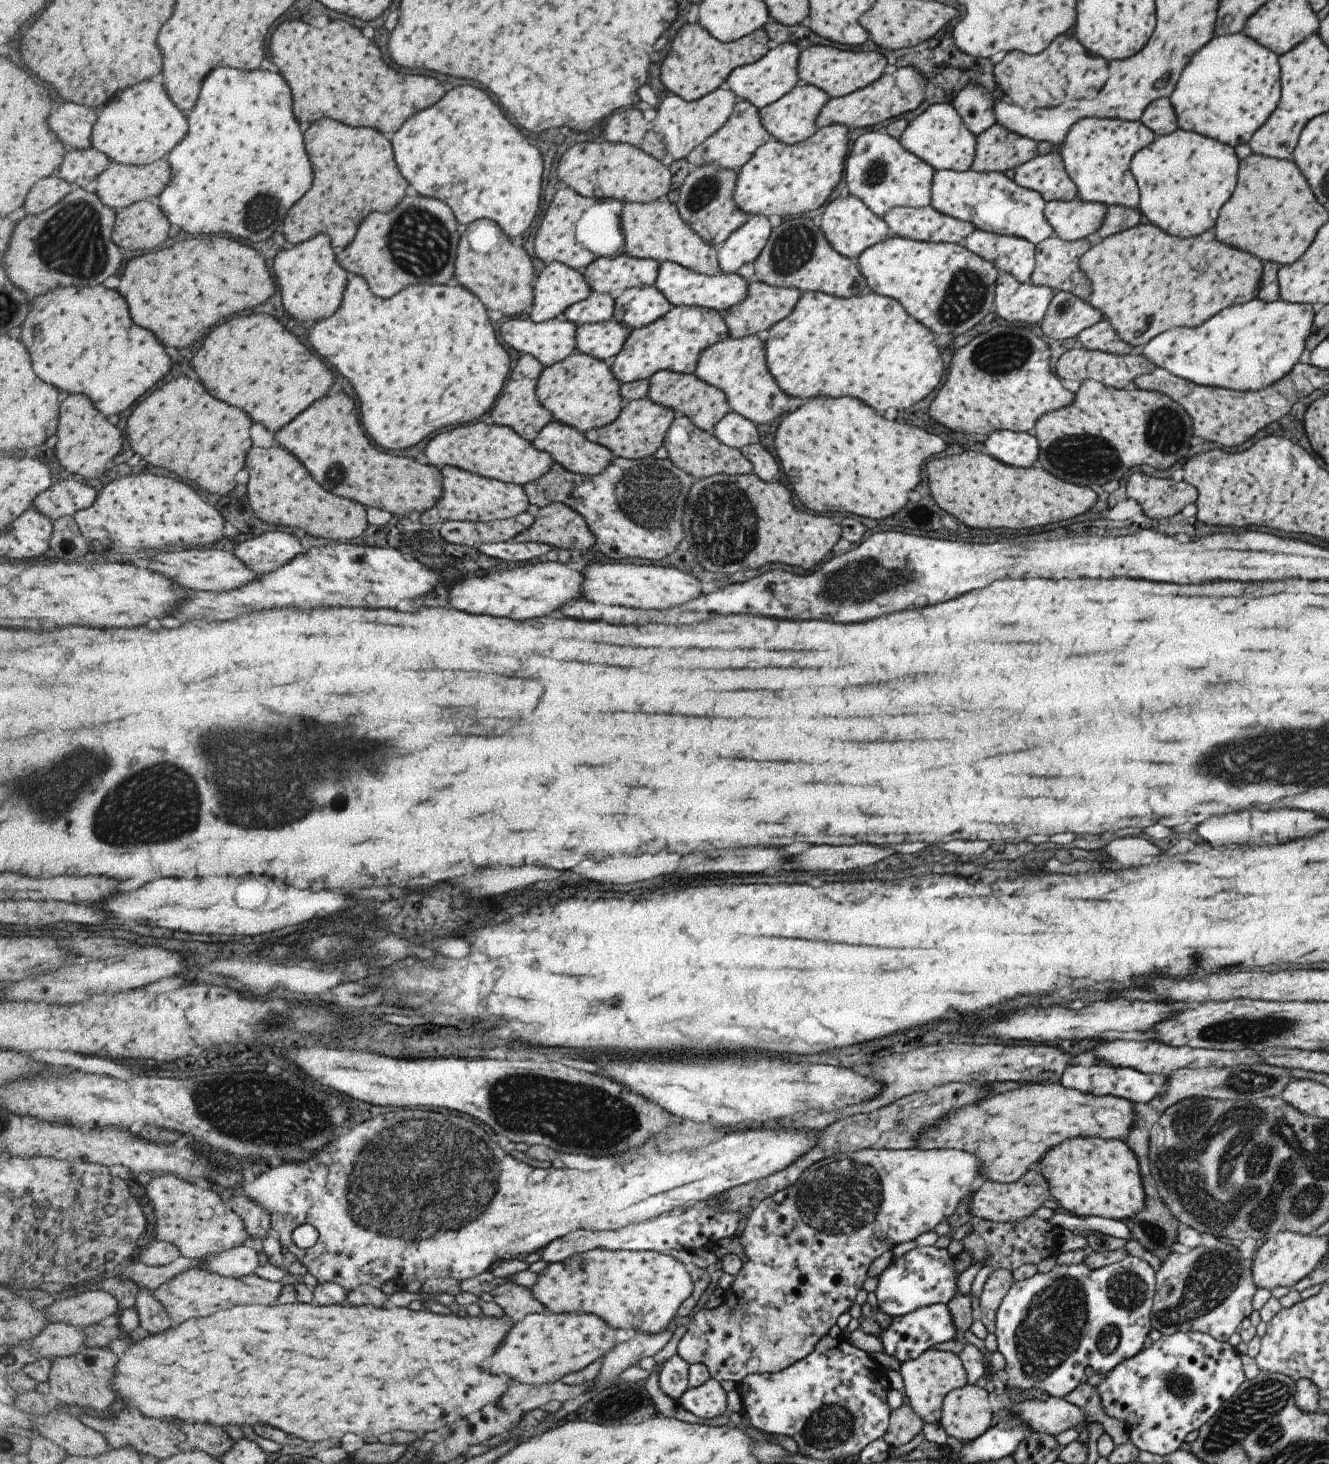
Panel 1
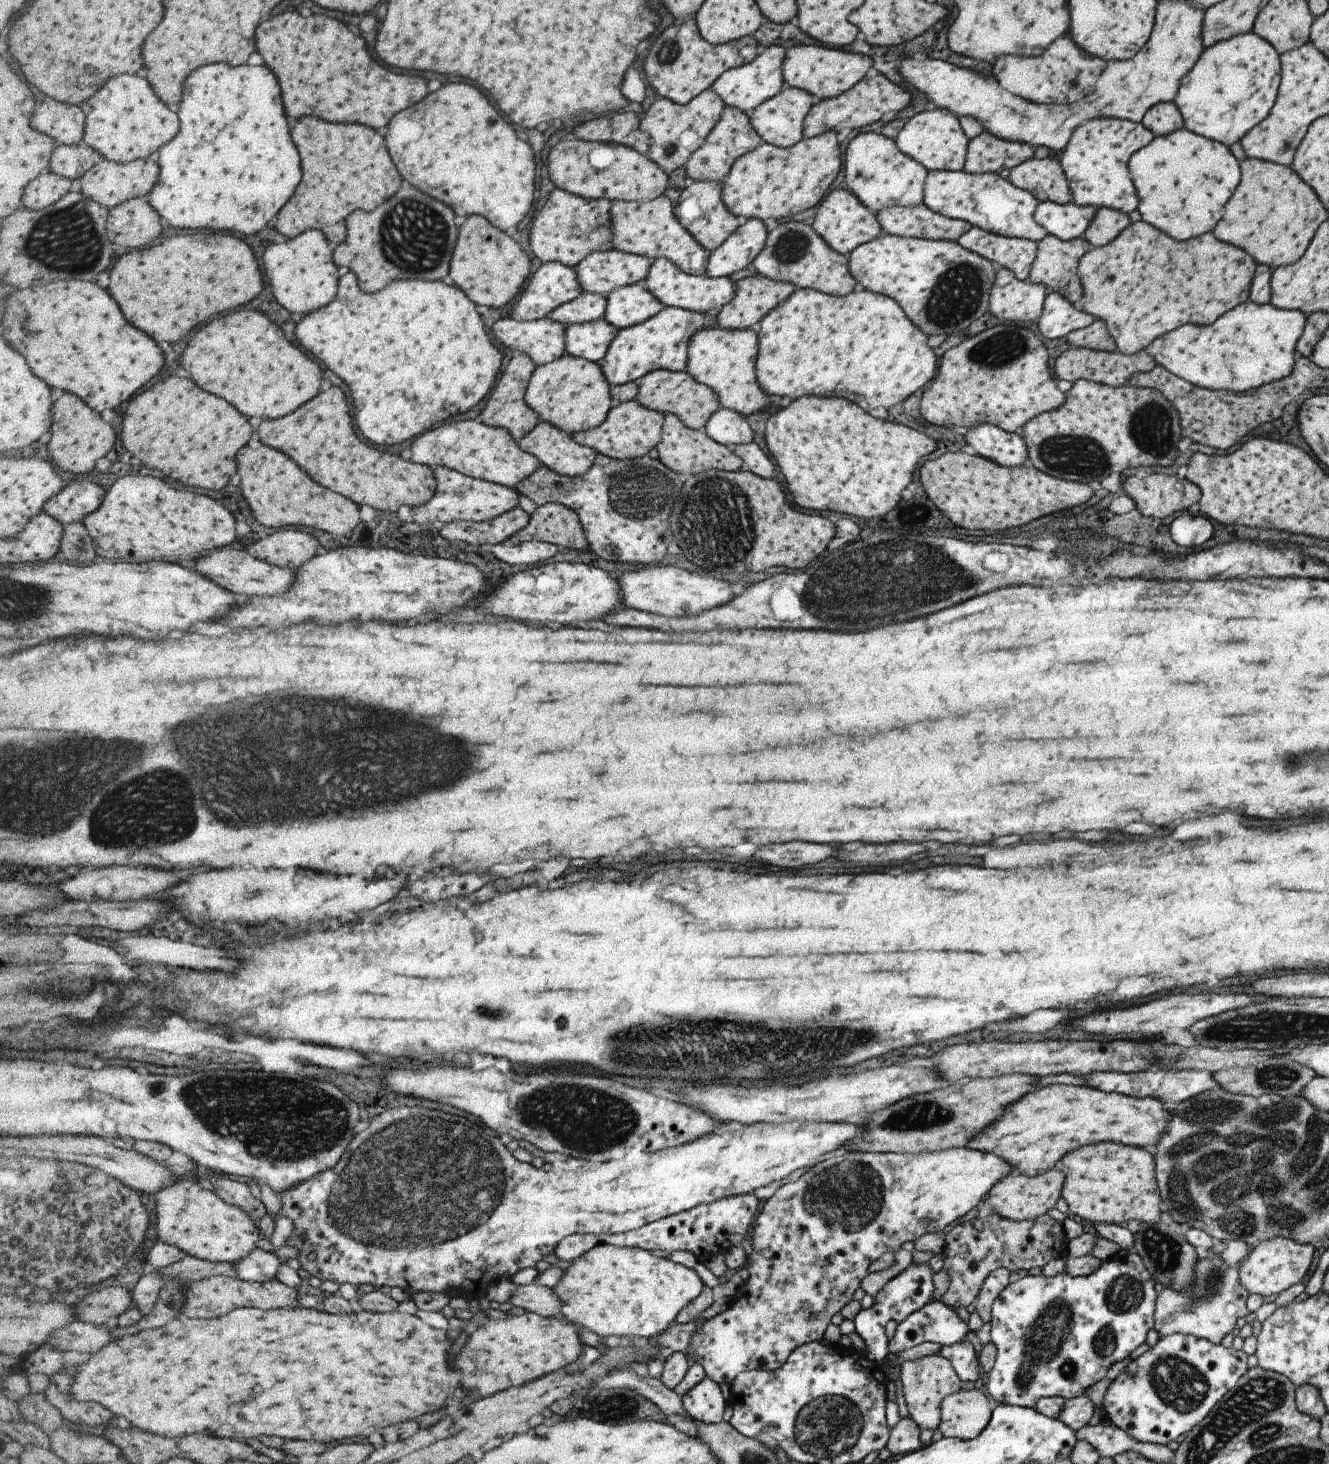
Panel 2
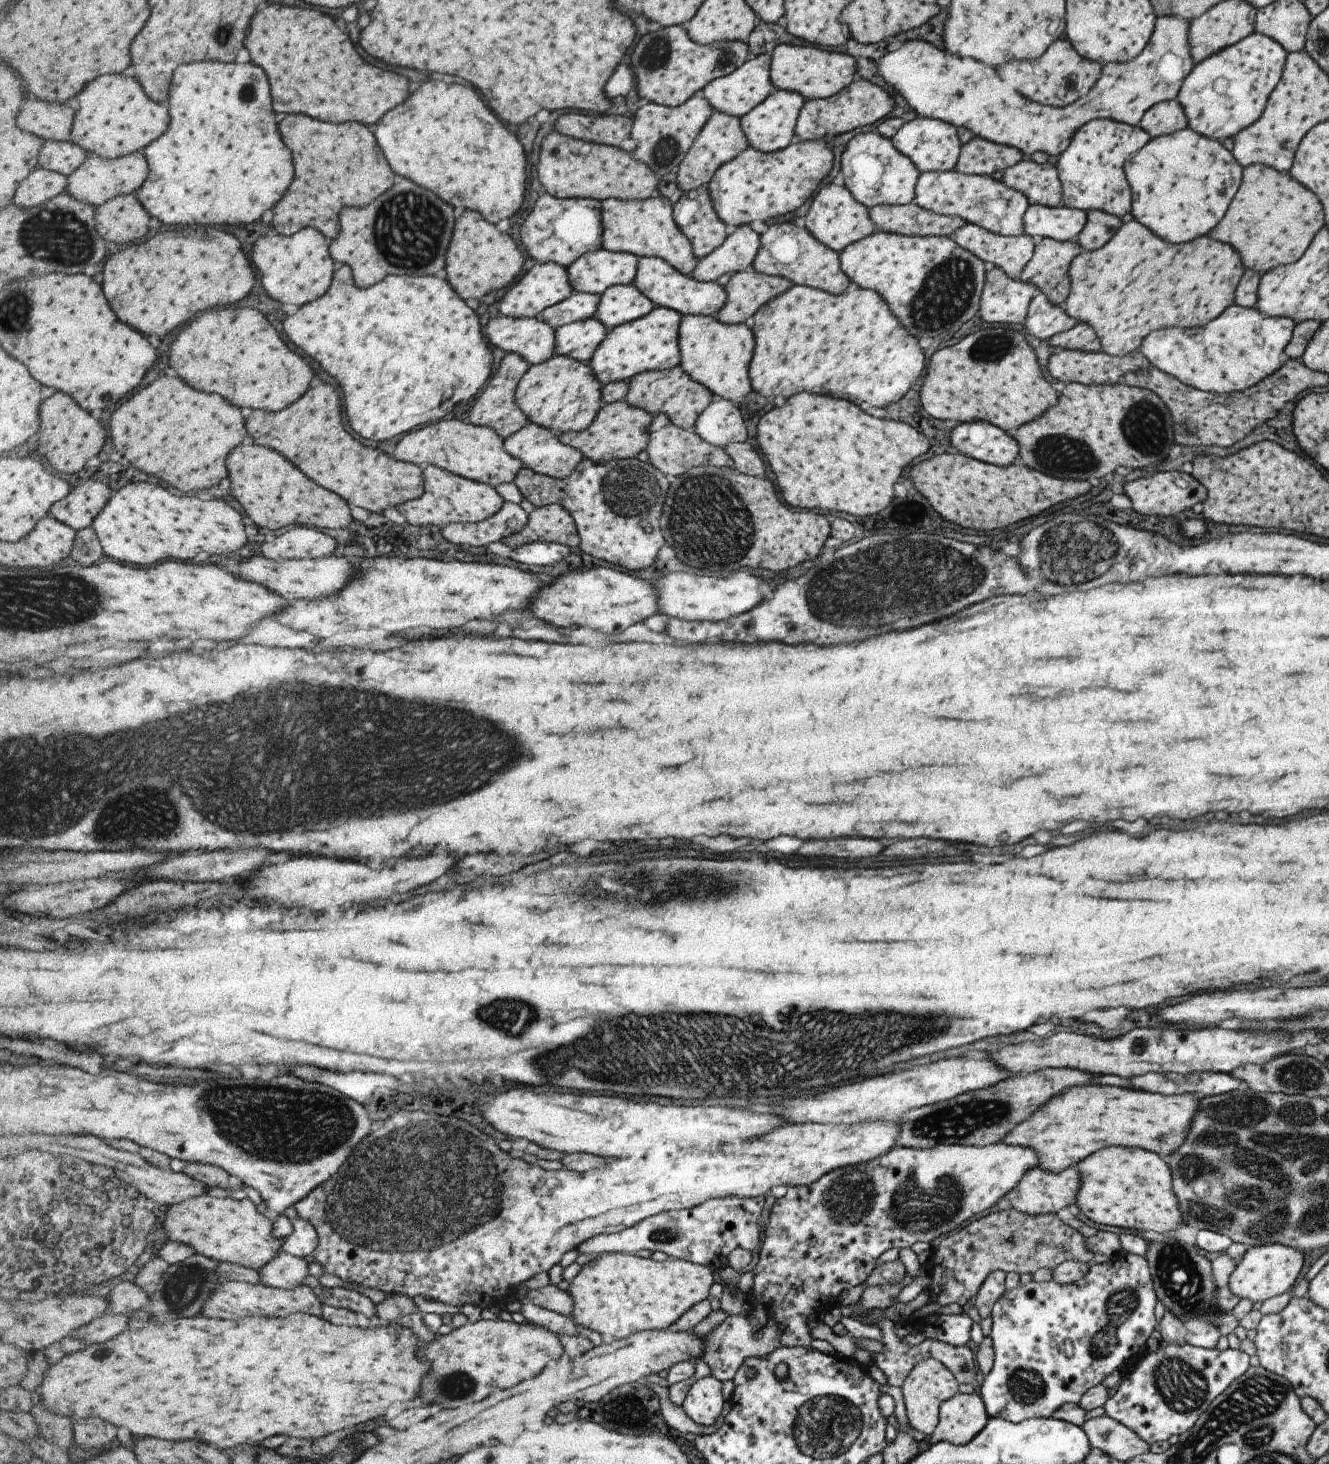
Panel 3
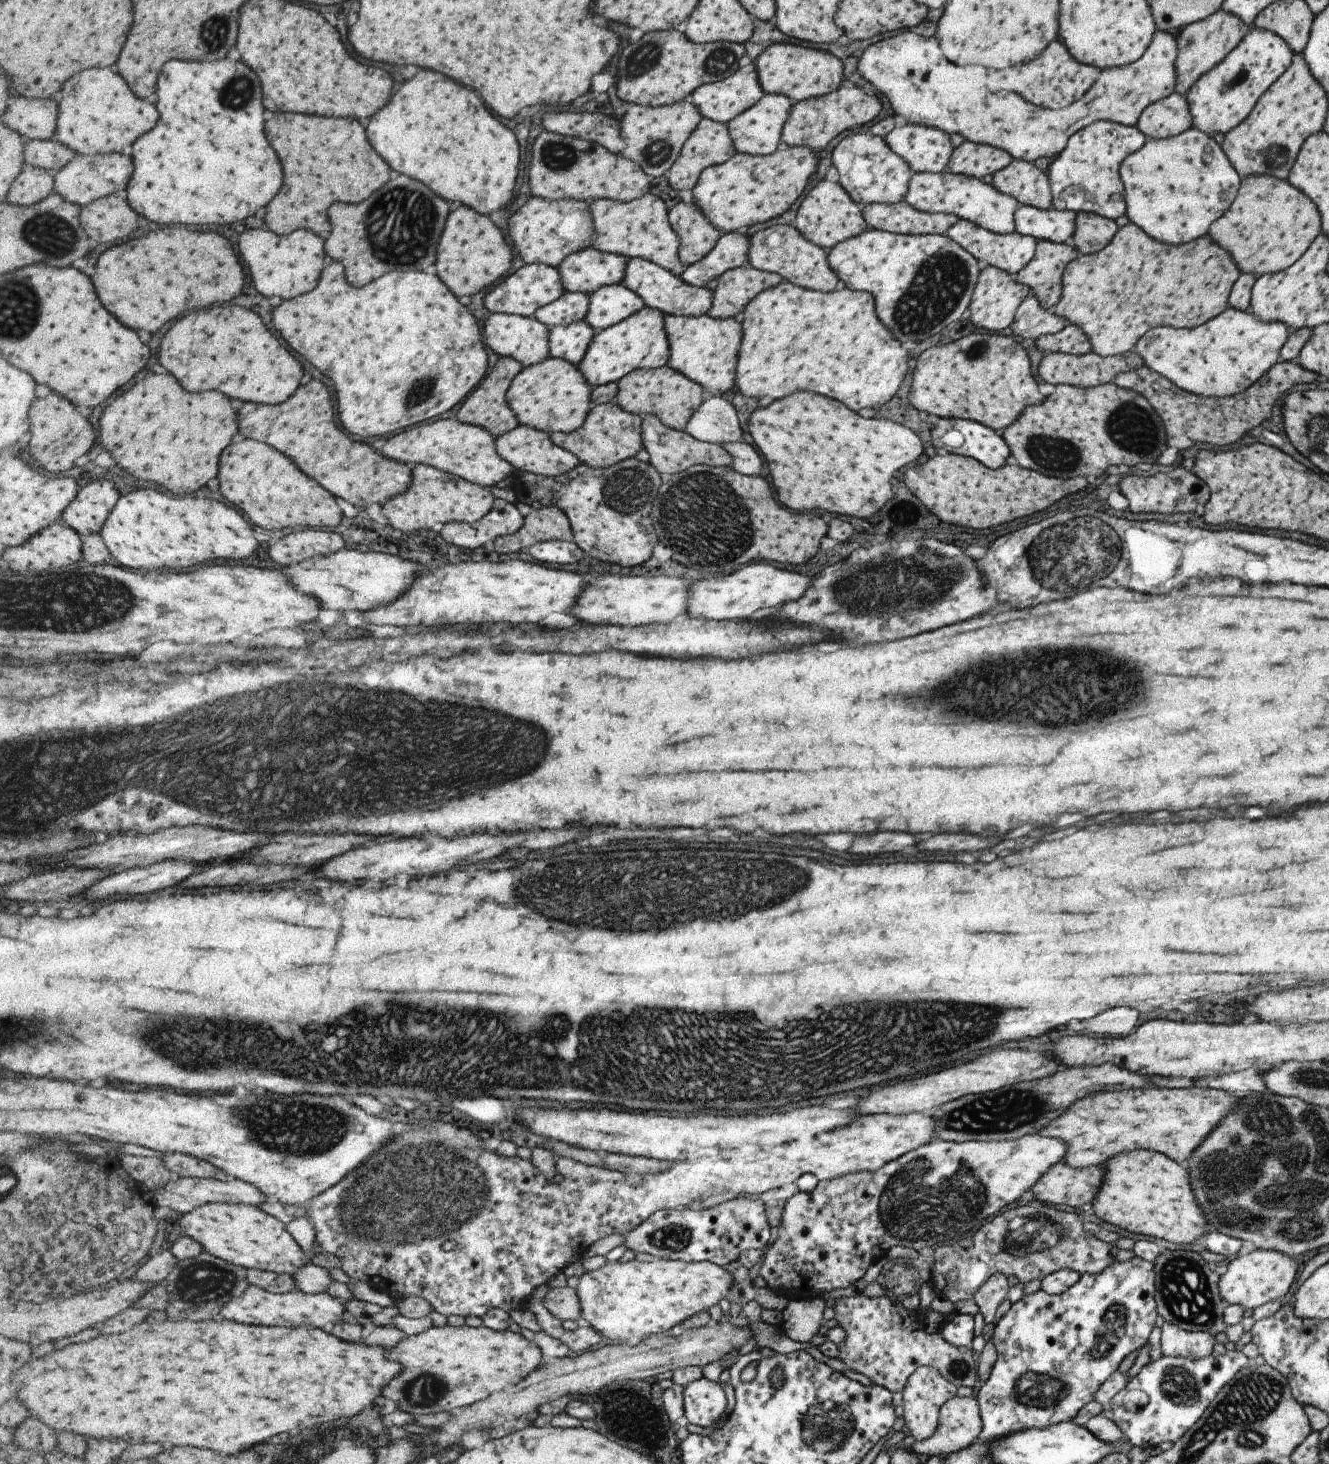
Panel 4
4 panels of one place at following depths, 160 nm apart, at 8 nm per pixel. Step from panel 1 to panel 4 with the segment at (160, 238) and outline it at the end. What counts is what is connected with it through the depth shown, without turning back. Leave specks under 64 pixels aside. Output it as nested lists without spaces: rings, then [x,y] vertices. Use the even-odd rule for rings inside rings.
[[[123,194],[109,195],[85,205],[80,217],[90,238],[99,240],[99,244],[125,240],[139,228],[139,214]]]

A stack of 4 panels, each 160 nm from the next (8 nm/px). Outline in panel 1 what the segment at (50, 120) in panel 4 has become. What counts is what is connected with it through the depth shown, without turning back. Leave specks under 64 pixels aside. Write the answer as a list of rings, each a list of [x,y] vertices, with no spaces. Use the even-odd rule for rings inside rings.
[[[67,102],[51,116],[51,128],[71,148],[85,150],[93,147],[92,136],[99,117],[91,107]]]

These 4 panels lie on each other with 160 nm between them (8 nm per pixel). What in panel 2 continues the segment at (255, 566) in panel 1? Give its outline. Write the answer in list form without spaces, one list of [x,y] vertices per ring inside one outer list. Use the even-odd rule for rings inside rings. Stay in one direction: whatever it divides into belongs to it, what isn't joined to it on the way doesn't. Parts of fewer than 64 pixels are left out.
[[[285,528],[263,536],[252,548],[261,560],[293,570],[301,568],[322,551],[319,540],[301,528]]]

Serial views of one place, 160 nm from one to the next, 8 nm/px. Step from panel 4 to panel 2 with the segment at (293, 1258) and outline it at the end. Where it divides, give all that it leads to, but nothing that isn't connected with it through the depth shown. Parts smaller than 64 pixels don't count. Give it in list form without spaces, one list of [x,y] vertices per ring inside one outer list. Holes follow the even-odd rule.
[[[179,1179],[177,1184],[159,1190],[155,1197],[155,1229],[159,1240],[185,1250],[191,1257],[213,1263],[239,1264],[239,1260],[264,1244],[261,1228],[253,1222],[255,1218],[243,1208],[222,1200],[214,1191],[205,1190],[202,1182]]]

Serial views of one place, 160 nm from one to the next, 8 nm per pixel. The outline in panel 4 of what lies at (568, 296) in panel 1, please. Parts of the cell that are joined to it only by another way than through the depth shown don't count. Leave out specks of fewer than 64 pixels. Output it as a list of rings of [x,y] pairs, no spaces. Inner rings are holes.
[[[531,263],[508,276],[507,280],[503,280],[483,298],[483,302],[491,313],[509,313],[533,317],[541,307],[559,300],[566,291],[562,274],[558,268],[543,263]]]

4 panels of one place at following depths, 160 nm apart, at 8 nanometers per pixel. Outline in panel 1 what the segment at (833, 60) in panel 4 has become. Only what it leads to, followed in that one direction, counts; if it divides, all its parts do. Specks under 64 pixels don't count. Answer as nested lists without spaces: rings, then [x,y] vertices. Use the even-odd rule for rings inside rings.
[[[835,44],[829,46],[811,45],[801,50],[797,71],[800,82],[816,86],[826,92],[829,98],[835,98],[865,88],[882,75],[881,72],[886,64],[886,58],[878,52],[859,51]]]

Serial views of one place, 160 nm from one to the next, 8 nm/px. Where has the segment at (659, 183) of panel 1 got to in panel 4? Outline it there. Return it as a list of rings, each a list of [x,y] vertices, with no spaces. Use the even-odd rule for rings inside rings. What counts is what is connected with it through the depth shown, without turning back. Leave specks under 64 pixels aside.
[[[543,132],[537,138],[529,171],[530,194],[552,201],[575,199],[592,202],[595,199],[615,199],[629,202],[651,192],[653,182],[652,176],[640,164],[623,154],[611,152],[602,144],[590,140],[553,132]]]

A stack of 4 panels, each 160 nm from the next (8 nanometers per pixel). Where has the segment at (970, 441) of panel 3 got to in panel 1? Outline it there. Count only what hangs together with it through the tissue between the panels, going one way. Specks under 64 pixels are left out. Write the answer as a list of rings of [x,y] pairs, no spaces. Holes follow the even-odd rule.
[[[996,430],[982,444],[991,458],[1019,468],[1031,467],[1038,455],[1037,439],[1028,433]]]

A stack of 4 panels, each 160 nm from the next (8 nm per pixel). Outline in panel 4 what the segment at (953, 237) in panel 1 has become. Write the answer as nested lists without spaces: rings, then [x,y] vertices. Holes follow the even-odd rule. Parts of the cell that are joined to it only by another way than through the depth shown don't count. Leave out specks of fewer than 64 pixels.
[[[904,200],[898,203],[871,203],[862,206],[861,210],[869,229],[879,229],[900,235],[943,235],[952,224],[958,221],[955,215],[918,211]]]

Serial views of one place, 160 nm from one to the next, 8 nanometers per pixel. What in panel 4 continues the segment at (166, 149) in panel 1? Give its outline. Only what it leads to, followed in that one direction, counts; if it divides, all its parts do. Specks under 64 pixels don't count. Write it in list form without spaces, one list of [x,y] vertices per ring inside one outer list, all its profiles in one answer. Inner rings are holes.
[[[111,68],[87,70],[63,90],[59,108],[59,140],[82,155],[117,153],[135,144],[159,122],[159,110],[135,96],[131,86]]]

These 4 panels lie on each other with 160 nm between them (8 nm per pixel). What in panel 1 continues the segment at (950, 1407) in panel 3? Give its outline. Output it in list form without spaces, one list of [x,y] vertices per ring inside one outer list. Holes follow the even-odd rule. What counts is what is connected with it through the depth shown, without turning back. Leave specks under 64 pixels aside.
[[[967,1384],[947,1392],[938,1420],[947,1436],[965,1444],[981,1436],[991,1426],[992,1412],[987,1394],[984,1387]]]

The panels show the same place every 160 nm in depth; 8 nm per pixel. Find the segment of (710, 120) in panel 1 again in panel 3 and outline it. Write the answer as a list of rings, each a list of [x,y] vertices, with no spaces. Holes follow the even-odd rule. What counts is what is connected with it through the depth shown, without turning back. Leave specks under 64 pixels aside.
[[[702,92],[676,107],[653,102],[643,105],[633,116],[634,124],[631,136],[634,136],[635,140],[639,142],[639,147],[632,155],[639,162],[645,162],[654,174],[657,174],[658,179],[665,174],[677,174],[683,160],[686,160],[691,146],[698,139],[699,132],[703,131],[715,112]]]

